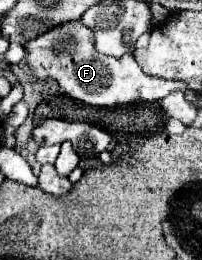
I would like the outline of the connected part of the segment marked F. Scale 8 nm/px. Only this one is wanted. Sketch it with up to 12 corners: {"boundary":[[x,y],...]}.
{"boundary":[[80,22],[24,44],[38,80],[114,108],[182,90],[144,74],[132,54],[96,52]]}

